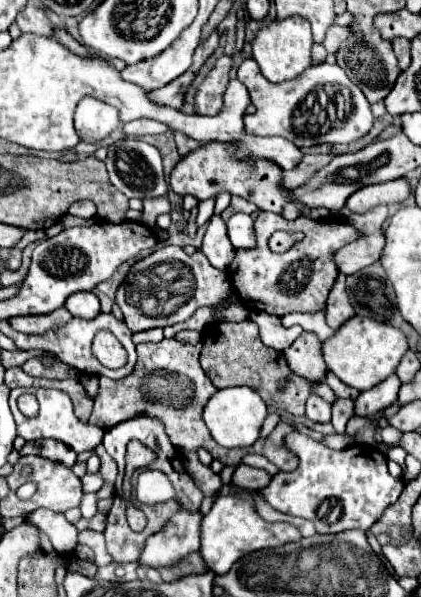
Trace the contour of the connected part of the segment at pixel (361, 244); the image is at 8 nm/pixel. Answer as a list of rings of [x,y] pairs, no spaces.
[[[377,206],[365,214],[353,214],[347,208],[331,214],[363,232],[363,236],[355,244],[347,244],[335,254],[335,264],[343,274],[355,274],[381,258],[381,250],[385,246],[383,222],[389,216],[387,206]]]

